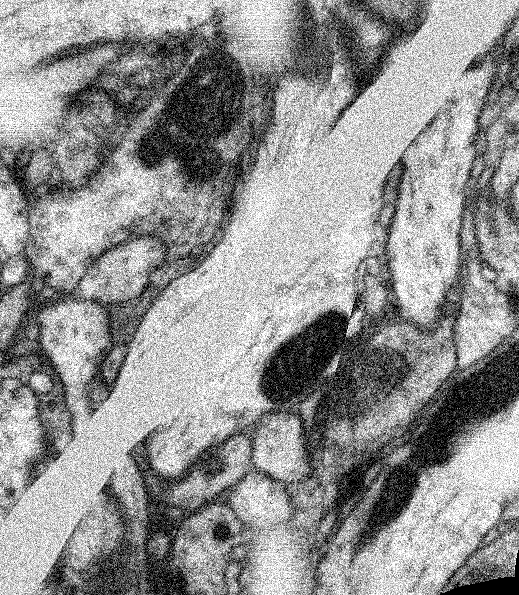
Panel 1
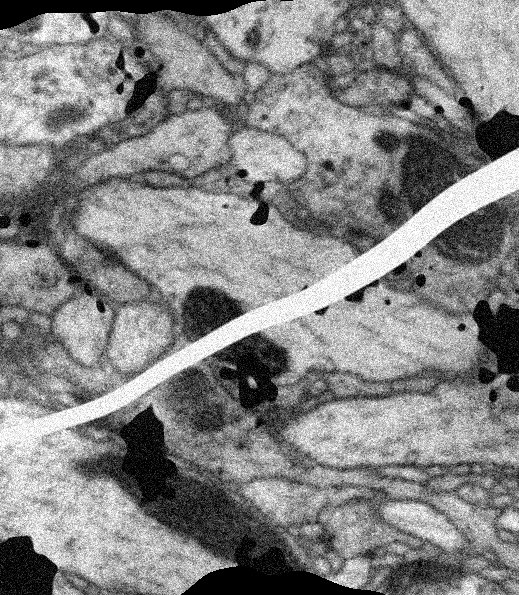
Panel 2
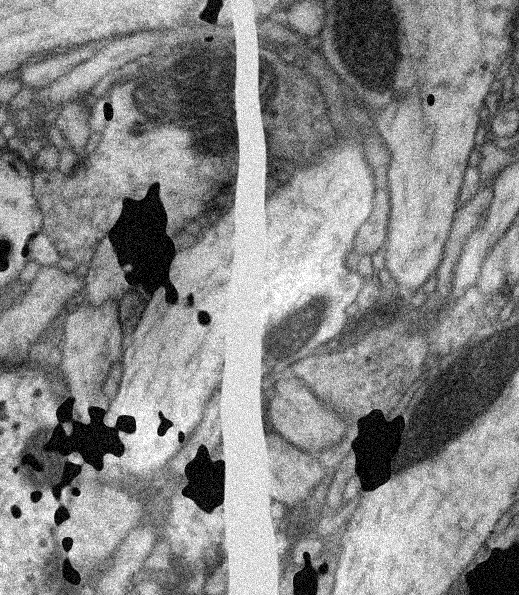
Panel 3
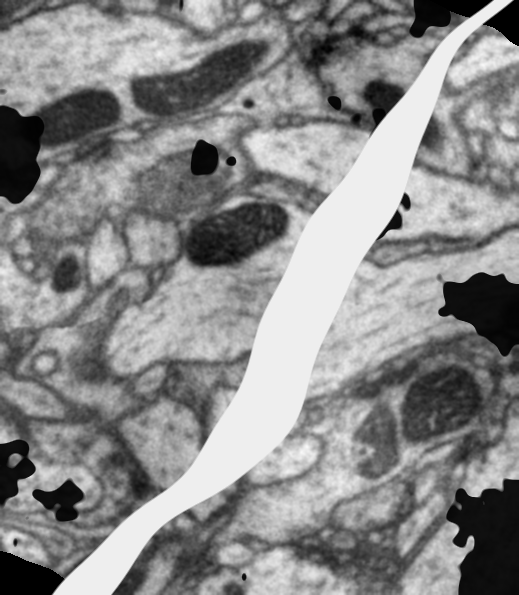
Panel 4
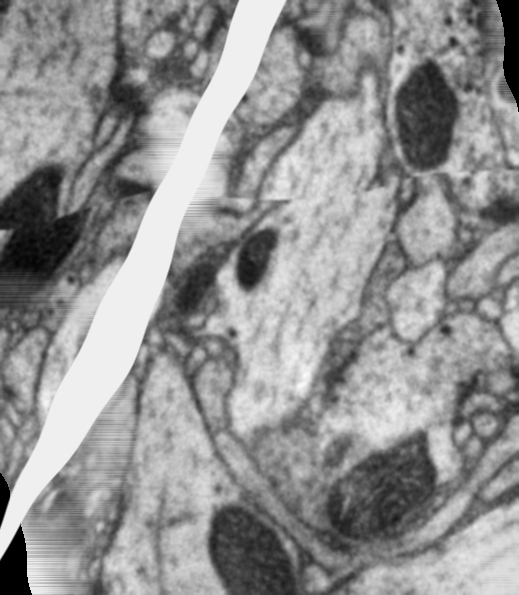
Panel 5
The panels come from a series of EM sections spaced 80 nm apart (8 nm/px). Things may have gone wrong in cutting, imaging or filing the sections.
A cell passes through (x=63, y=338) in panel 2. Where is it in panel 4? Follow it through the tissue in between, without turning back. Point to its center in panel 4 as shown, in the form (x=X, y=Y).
(x=106, y=254)

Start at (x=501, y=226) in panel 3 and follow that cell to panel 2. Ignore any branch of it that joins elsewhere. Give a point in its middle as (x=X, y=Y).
(x=413, y=518)

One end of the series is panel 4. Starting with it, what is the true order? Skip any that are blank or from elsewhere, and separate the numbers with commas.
4, 1, 2, 3, 5

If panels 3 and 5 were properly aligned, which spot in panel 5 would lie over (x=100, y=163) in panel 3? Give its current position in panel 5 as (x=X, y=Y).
(x=453, y=395)

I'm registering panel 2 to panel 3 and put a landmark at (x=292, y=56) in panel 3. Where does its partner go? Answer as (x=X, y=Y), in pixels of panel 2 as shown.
(x=506, y=274)

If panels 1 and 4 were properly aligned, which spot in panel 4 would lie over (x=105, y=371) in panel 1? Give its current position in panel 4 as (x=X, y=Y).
(x=132, y=395)

